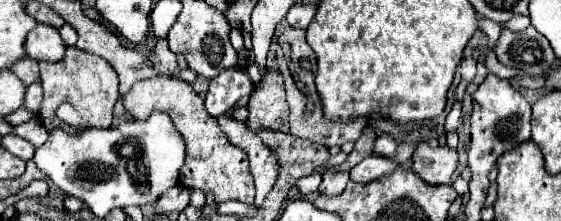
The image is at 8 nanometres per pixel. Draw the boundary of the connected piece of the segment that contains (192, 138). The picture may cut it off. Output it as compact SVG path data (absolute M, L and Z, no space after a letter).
M159 75L137 81L127 95L123 97L125 109L131 113L133 119L147 119L153 111L167 113L179 133L183 133L187 141L187 159L179 173L179 183L189 189L203 189L205 193L213 191L215 201L241 201L253 203L255 199L255 185L247 165L247 153L243 149L235 149L227 137L223 137L219 129L219 121L211 117L203 105L203 99L193 89L191 83L173 77L173 75Z

